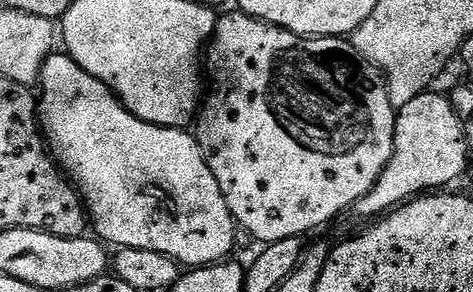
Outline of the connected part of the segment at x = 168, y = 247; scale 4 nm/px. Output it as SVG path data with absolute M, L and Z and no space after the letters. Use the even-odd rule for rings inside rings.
M51 54L42 67L42 78L40 81L42 96L40 92L36 100L38 122L43 137L58 167L62 169L70 183L74 185L78 195L81 196L83 205L88 213L89 223L92 225L93 231L94 228L98 231L96 233L97 239L105 242L107 245L114 244L113 246L117 246L118 248L156 250L160 254L177 260L179 265L189 266L190 268L203 268L206 264L223 263L229 257L226 255L234 248L236 225L232 214L228 210L228 202L224 202L224 194L220 190L220 182L216 182L216 174L212 174L212 170L208 170L208 162L204 158L202 147L198 145L197 139L191 133L189 136L189 131L180 128L161 128L160 126L149 124L140 118L136 118L118 100L112 89L104 86L104 82L92 78L92 74L88 74L88 70L81 68L69 54L58 55Z

